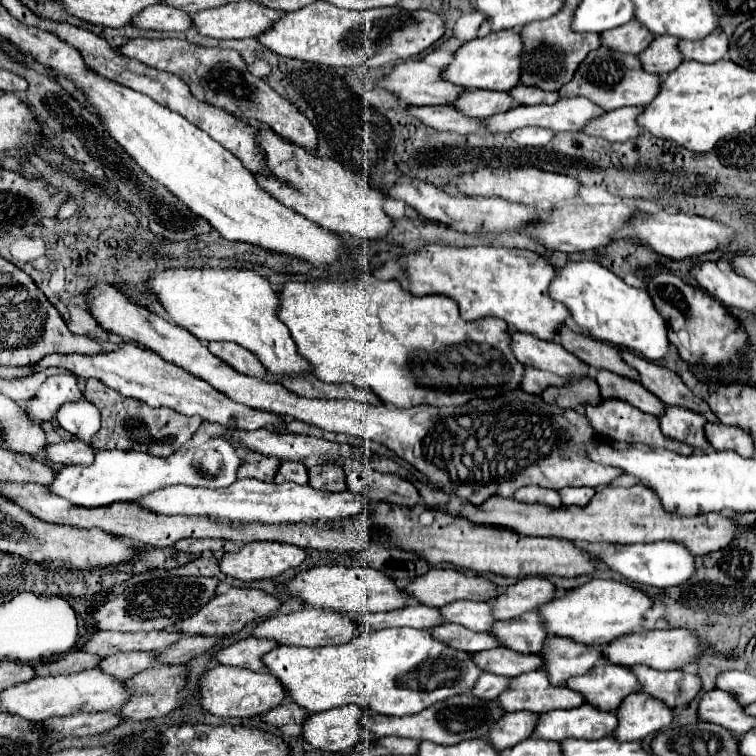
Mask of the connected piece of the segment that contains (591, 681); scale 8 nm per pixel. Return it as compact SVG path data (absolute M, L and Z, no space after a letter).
M598 664L590 674L570 678L566 686L586 694L588 704L608 712L616 710L628 694L640 692L636 674L628 666L618 664Z

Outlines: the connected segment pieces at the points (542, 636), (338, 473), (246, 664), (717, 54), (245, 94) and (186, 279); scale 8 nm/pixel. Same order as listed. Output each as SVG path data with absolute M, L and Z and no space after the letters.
M528 612L520 618L494 622L490 634L496 634L496 638L502 640L502 646L524 654L540 654L548 638L548 630L544 628L544 620L538 612Z
M324 464L324 466L312 466L308 470L310 474L310 486L316 490L328 490L328 492L344 492L344 470L338 464Z
M246 638L228 648L222 648L216 654L216 660L226 666L240 666L254 672L266 672L264 654L278 648L278 642L270 642L268 638Z
M714 30L710 36L698 40L698 42L680 42L678 48L684 54L684 60L698 60L704 64L718 62L726 58L730 40L722 30Z
M136 38L120 48L128 58L134 58L146 66L166 70L180 76L198 100L210 102L218 108L228 110L236 118L250 118L250 122L260 122L270 126L278 136L304 146L306 150L316 150L316 130L314 126L280 94L276 94L264 80L248 72L246 62L236 50L206 48L180 38Z
M166 268L154 270L146 282L148 290L160 300L170 320L202 342L236 342L258 356L272 374L308 372L306 360L298 356L288 328L278 320L278 294L270 282L250 268Z

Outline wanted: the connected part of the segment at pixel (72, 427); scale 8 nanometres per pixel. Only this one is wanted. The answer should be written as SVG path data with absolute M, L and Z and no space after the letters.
M84 396L78 402L66 402L66 406L58 408L56 422L60 424L60 428L72 432L74 436L86 436L84 440L90 442L92 434L96 434L100 428L98 406L86 402Z

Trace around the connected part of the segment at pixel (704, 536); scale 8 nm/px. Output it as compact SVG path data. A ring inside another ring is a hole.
M644 484L630 486L630 488L618 488L618 486L608 486L600 492L594 494L590 506L546 506L546 504L522 504L514 498L502 498L502 496L492 496L484 504L474 506L470 502L464 502L460 512L456 514L460 518L472 520L474 524L488 524L488 526L500 526L514 530L522 536L554 536L554 538L564 538L572 542L610 542L610 544L634 544L634 542L656 542L656 540L676 540L682 542L694 556L704 556L716 550L726 548L730 542L734 542L736 534L740 532L740 526L724 514L698 514L698 516L680 516L674 512L666 512L662 506L658 494L650 490Z

